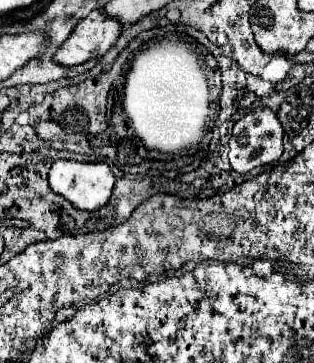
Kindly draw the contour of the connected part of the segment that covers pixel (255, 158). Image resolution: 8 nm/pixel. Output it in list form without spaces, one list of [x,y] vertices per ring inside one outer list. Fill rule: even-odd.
[[[254,107],[252,111],[248,111],[246,115],[242,115],[232,129],[230,135],[230,151],[228,151],[228,161],[230,167],[236,173],[250,173],[256,167],[264,167],[264,165],[272,165],[280,159],[282,155],[282,123],[278,119],[278,115],[270,109],[270,107]]]

